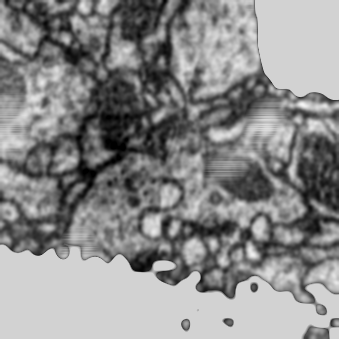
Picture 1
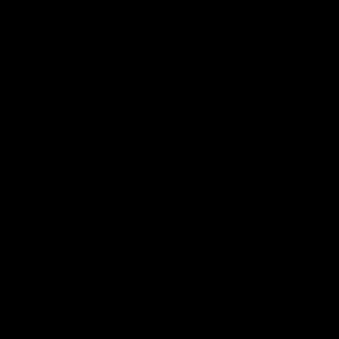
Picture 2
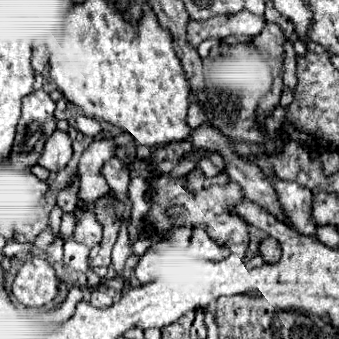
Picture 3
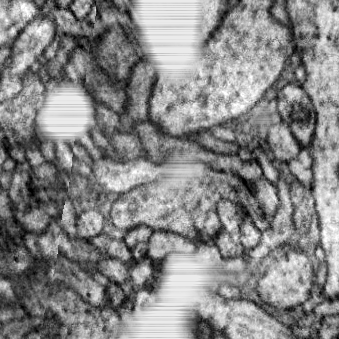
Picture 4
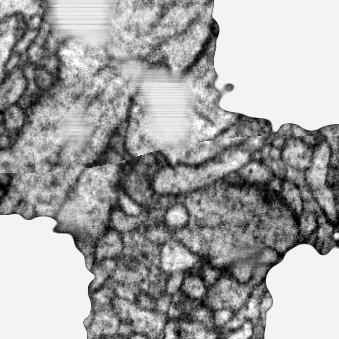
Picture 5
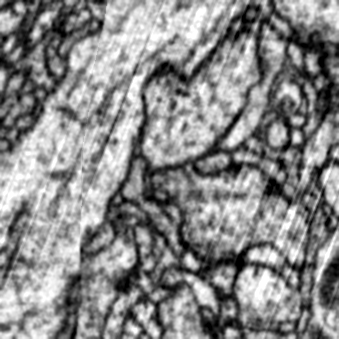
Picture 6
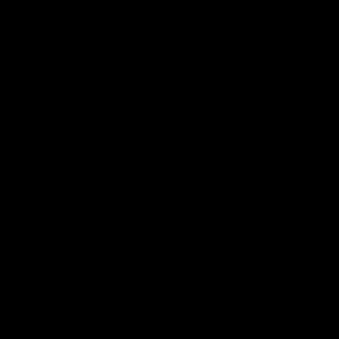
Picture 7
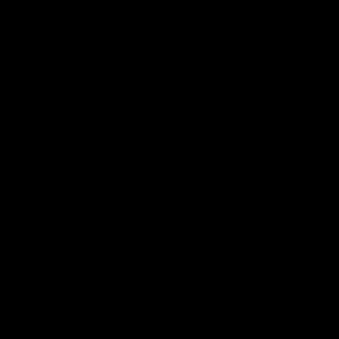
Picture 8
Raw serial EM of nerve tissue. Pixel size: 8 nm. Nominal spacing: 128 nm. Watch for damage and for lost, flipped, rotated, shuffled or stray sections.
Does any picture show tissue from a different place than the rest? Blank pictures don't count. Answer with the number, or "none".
none

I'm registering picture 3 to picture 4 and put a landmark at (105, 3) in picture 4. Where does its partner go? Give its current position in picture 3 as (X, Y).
(244, 29)

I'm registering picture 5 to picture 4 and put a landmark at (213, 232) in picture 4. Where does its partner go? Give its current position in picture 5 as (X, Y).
(226, 249)

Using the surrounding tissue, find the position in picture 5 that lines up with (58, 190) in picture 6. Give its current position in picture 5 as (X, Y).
(75, 176)

